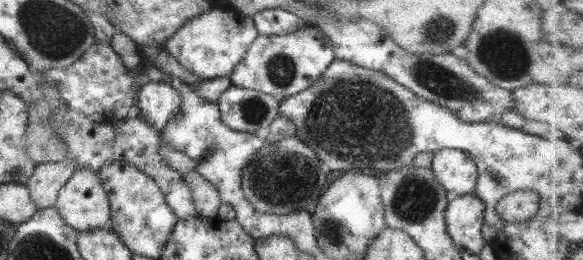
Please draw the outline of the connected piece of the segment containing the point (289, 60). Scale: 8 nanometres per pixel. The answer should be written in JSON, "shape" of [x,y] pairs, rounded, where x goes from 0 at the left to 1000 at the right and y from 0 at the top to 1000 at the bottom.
{"shape":[[[533,88],[487,135],[443,135],[425,181],[419,223],[395,285],[400,331],[443,346],[463,362],[480,400],[484,385],[532,338],[552,296],[566,242],[575,227],[569,165],[552,119]]]}

